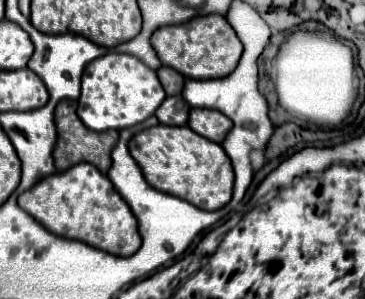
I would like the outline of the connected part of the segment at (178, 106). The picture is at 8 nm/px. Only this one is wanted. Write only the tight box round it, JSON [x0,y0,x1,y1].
[156,96,188,126]

